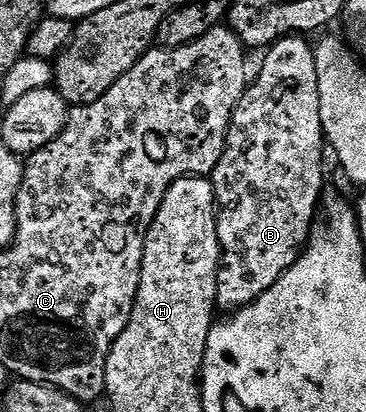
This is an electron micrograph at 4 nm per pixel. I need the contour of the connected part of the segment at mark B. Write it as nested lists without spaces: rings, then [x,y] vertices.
[[[288,35],[264,52],[261,76],[246,86],[245,95],[229,122],[225,152],[211,176],[218,205],[217,232],[221,246],[221,266],[217,269],[217,307],[225,313],[240,311],[249,303],[254,303],[301,256],[315,226],[313,214],[316,211],[318,214],[326,190],[327,144],[319,113],[315,57],[313,47],[307,40],[299,35]]]

